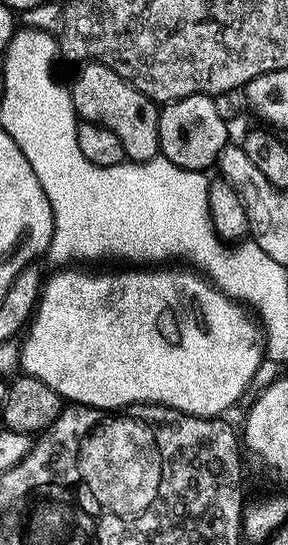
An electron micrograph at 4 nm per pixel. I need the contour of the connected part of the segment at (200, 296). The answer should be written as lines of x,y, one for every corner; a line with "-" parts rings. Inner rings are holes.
148,266
143,270
124,270
128,272
116,273
96,271
100,270
60,270
55,273
56,277
53,280
51,277
45,283
40,307
36,309
35,317
22,340
19,367
23,375
32,376
38,382
50,386
50,390
58,393
69,405
98,408
101,412
113,414
121,410
135,409
142,404
160,404
164,408
172,408
175,412
184,412
188,416
214,420
228,414
224,412
230,411
247,394
248,387
255,382
264,360
266,364
266,332
258,323
257,317
245,305
231,300
211,280
184,266

